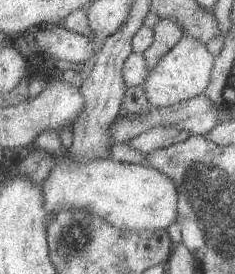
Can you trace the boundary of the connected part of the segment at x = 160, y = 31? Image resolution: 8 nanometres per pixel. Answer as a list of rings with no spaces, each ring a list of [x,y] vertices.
[[[160,19],[154,28],[156,43],[145,53],[150,71],[154,71],[162,63],[162,59],[187,36],[184,25],[174,19]]]

